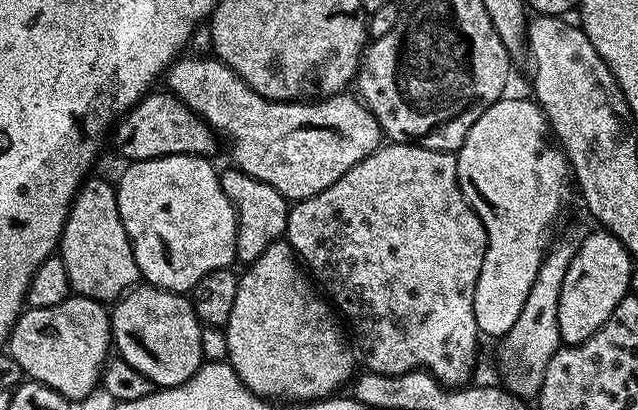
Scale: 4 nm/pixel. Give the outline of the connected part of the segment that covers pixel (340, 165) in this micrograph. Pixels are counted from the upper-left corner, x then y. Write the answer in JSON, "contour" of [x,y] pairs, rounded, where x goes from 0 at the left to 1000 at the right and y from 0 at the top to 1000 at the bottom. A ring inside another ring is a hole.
{"contour":[[[279,139],[262,171],[263,217],[271,237],[293,254],[351,344],[359,344],[370,412],[425,449],[450,488],[472,493],[519,459],[531,429],[599,354],[597,307],[572,251],[552,227],[520,229],[502,244],[426,249],[393,217],[345,141],[290,139]]]}

